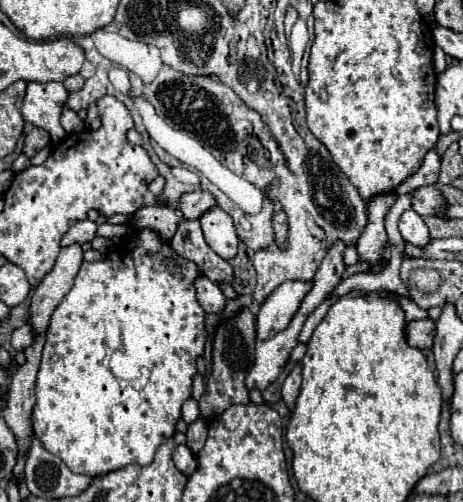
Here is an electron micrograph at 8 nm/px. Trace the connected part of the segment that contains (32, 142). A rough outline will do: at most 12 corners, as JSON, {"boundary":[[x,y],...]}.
{"boundary":[[32,127],[24,141],[24,153],[34,153],[50,143],[46,129]]}

